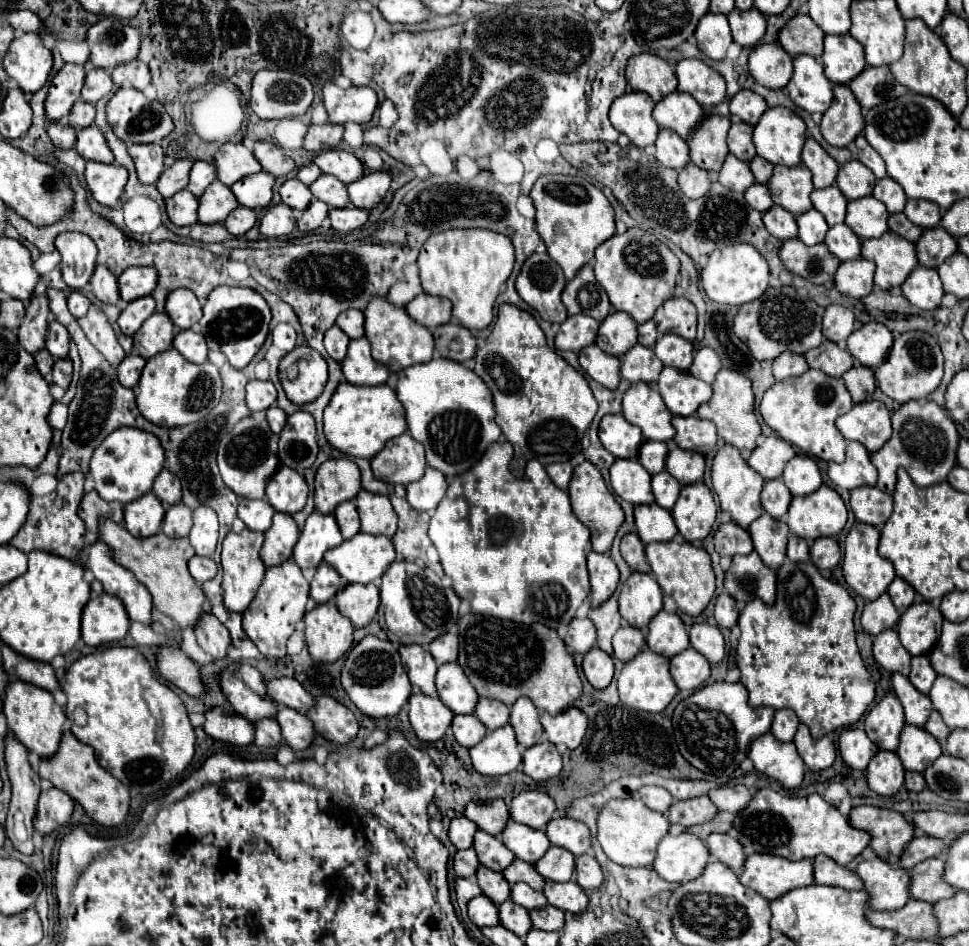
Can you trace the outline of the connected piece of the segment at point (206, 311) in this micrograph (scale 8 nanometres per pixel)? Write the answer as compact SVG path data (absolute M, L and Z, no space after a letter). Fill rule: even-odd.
M217 287L209 293L207 303L203 305L203 317L199 321L203 337L209 341L209 347L221 349L229 363L235 369L243 369L251 363L255 353L265 343L265 337L269 333L269 305L267 301L249 287Z

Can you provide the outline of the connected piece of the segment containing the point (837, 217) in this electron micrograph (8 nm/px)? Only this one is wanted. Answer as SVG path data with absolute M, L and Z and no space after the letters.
M831 185L827 189L815 189L811 193L811 201L813 201L813 207L817 211L821 211L821 215L825 217L829 227L833 227L837 223L843 223L847 199L837 189L837 185Z

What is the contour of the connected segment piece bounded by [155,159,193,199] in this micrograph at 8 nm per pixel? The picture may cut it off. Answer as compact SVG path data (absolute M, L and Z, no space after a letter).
M181 159L175 161L171 167L167 167L161 177L157 179L155 187L161 191L163 199L175 195L177 191L185 189L189 183L189 169L193 167L193 159Z

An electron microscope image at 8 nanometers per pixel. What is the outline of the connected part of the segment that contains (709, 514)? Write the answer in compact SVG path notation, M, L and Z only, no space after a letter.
M705 483L685 485L673 507L673 519L685 541L703 541L715 523L717 505L713 493Z

